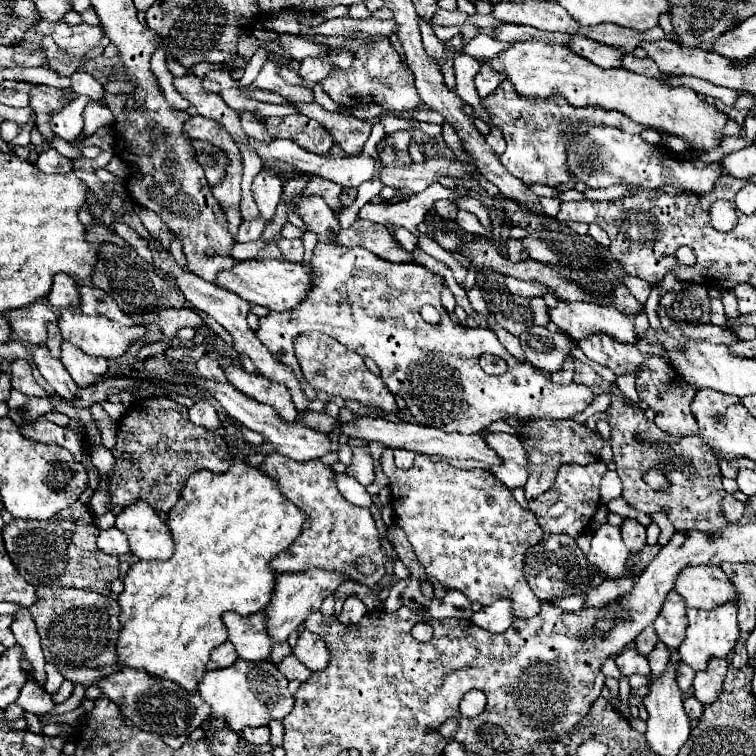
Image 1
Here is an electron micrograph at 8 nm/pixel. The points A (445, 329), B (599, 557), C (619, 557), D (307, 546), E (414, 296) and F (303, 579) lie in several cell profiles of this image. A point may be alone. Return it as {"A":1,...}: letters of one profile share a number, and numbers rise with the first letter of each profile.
{"A":1,"B":2,"C":2,"D":3,"E":1,"F":4}

